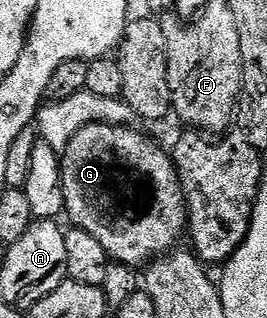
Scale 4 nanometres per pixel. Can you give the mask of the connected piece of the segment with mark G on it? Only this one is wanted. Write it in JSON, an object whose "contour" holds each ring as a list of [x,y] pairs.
{"contour":[[[89,128],[74,136],[59,155],[60,186],[65,196],[63,213],[71,225],[88,232],[102,244],[107,257],[131,268],[147,267],[168,248],[168,174],[164,171],[166,150],[152,147],[144,134],[131,134],[128,128]]]}

